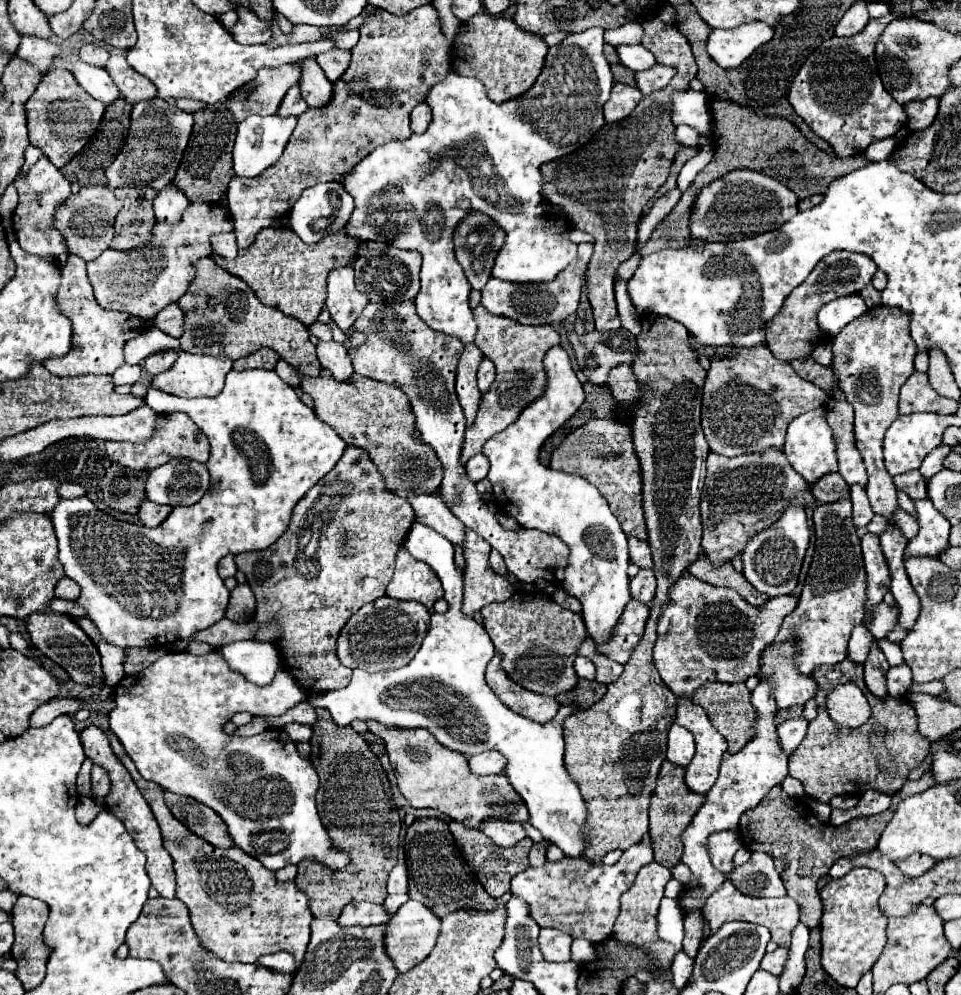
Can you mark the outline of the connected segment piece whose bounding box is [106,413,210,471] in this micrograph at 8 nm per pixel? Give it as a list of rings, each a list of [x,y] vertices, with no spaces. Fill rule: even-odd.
[[[164,413],[158,415],[152,439],[144,443],[122,443],[122,441],[108,441],[106,443],[106,457],[118,465],[124,465],[134,471],[152,471],[172,459],[190,459],[198,463],[206,463],[210,455],[210,445],[206,435],[200,431],[196,423],[186,413]]]

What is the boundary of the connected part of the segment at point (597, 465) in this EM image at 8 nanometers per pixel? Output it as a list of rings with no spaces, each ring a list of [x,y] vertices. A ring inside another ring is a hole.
[[[592,419],[586,425],[574,429],[560,447],[552,453],[550,467],[580,475],[608,501],[612,513],[620,521],[624,533],[628,537],[646,539],[646,523],[644,523],[644,511],[642,511],[642,479],[640,479],[640,463],[632,445],[632,433],[626,425],[614,421],[614,419]]]

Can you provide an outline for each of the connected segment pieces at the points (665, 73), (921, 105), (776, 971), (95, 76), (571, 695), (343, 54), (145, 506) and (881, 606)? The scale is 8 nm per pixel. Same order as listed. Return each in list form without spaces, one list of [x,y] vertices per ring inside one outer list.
[[[656,63],[654,67],[636,73],[636,87],[642,91],[642,95],[648,95],[648,93],[654,93],[654,91],[666,87],[670,83],[672,75],[674,75],[674,69]]]
[[[928,97],[924,101],[910,101],[910,103],[904,105],[904,111],[908,115],[906,129],[910,129],[910,131],[926,129],[932,123],[932,119],[936,117],[938,99],[936,97]]]
[[[778,947],[774,953],[766,953],[766,955],[764,955],[764,959],[762,959],[760,967],[762,967],[764,971],[768,971],[768,973],[772,973],[772,975],[776,975],[776,977],[780,977],[780,973],[782,973],[782,969],[784,969],[786,959],[788,959],[788,949]]]
[[[76,61],[72,65],[72,73],[80,83],[80,87],[84,87],[94,99],[102,101],[104,105],[110,105],[120,97],[120,91],[106,69],[92,67],[84,61]]]
[[[580,679],[578,685],[564,693],[564,695],[558,695],[556,701],[560,705],[570,705],[570,707],[578,707],[578,709],[588,709],[592,707],[594,703],[598,703],[602,697],[606,695],[606,685],[600,685],[598,681],[586,681],[586,679]]]
[[[330,49],[328,53],[318,55],[316,61],[318,61],[318,65],[322,67],[324,75],[326,75],[332,83],[336,83],[336,81],[344,75],[344,71],[348,69],[348,65],[350,65],[350,51]]]
[[[146,499],[146,501],[142,503],[142,507],[140,507],[138,517],[140,517],[140,521],[142,521],[146,527],[158,527],[160,523],[164,523],[164,519],[168,517],[170,511],[172,511],[172,507],[168,507],[168,505],[156,505],[156,503],[152,503],[150,499]]]
[[[884,601],[876,605],[876,609],[872,609],[872,625],[870,625],[870,633],[872,637],[886,637],[894,625],[898,623],[898,609],[886,605]]]

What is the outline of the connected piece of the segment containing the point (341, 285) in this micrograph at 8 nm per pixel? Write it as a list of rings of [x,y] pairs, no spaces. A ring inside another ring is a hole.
[[[350,265],[334,269],[328,275],[328,299],[326,309],[332,321],[342,329],[350,331],[358,315],[368,305],[368,295],[360,293],[354,285],[354,271]]]

